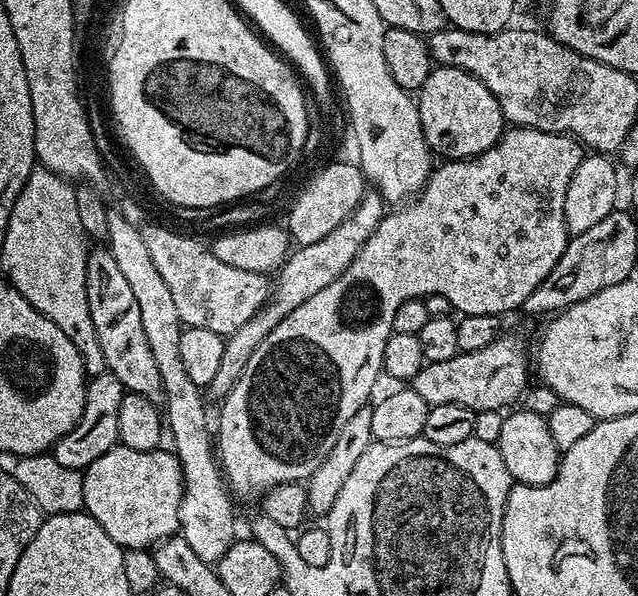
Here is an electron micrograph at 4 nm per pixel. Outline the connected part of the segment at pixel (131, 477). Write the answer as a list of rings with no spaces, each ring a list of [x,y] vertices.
[[[121,445],[108,449],[83,474],[84,510],[123,549],[153,548],[179,534],[181,463],[173,450],[141,451]]]

